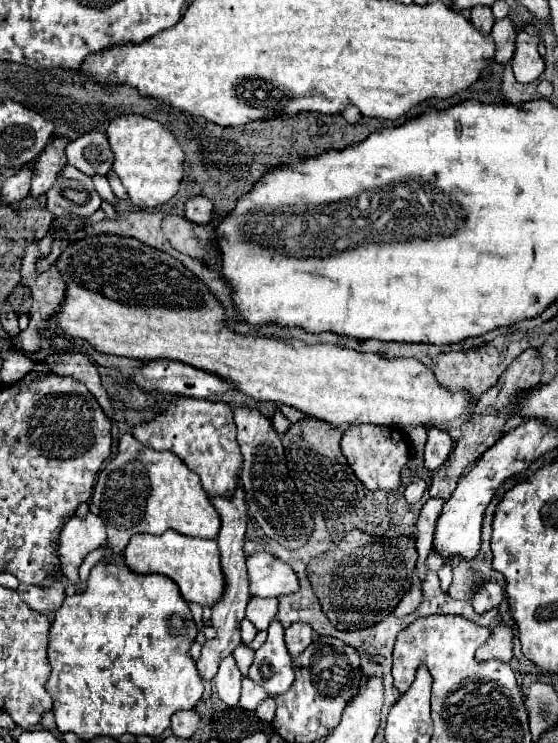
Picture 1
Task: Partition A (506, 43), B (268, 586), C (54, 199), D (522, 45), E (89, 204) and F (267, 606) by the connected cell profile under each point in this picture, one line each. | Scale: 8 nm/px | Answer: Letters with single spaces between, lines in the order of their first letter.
A
B
C E
D
F

